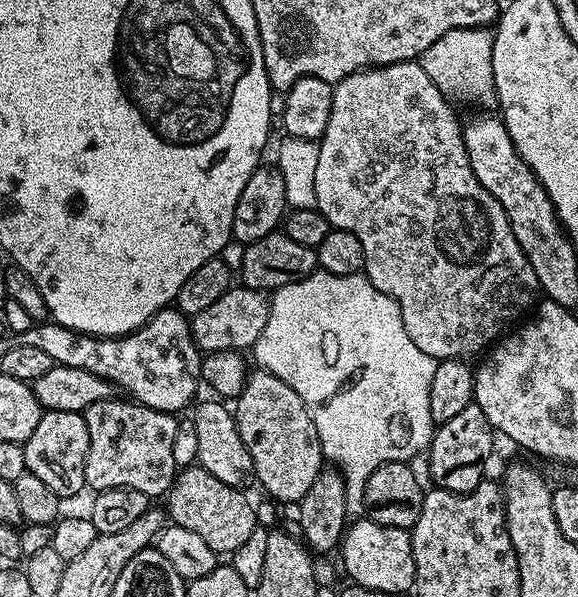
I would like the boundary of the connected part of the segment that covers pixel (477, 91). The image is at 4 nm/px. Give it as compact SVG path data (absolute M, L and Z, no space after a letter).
M461 27L460 29L452 29L448 33L444 33L444 37L440 37L426 52L420 57L420 62L424 73L428 73L428 77L432 77L432 81L442 90L442 94L451 101L466 103L471 99L474 103L490 103L495 102L494 93L494 74L492 73L492 45L494 44L493 34L489 30L480 27Z

